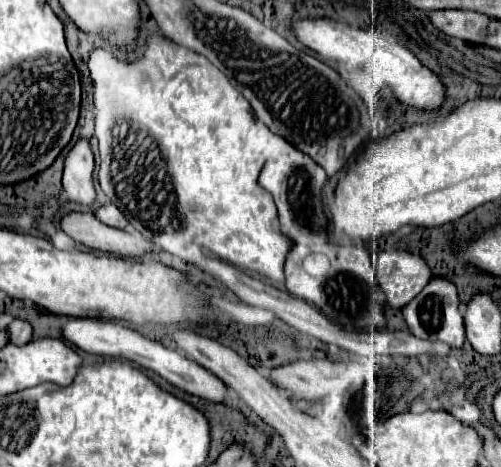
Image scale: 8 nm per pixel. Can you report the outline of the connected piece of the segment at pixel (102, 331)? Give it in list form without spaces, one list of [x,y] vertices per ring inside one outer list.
[[[73,319],[67,321],[63,325],[63,335],[67,341],[71,341],[73,345],[77,345],[79,349],[87,351],[87,353],[95,353],[95,355],[107,355],[107,357],[121,357],[121,359],[129,359],[139,363],[145,369],[155,371],[157,375],[161,375],[163,379],[167,379],[169,383],[173,383],[175,387],[205,397],[209,401],[215,403],[223,403],[229,395],[227,385],[223,385],[223,381],[219,381],[219,377],[215,377],[213,373],[209,373],[207,369],[203,369],[201,365],[197,365],[195,361],[183,357],[181,353],[167,349],[165,345],[161,345],[159,341],[147,339],[143,337],[139,331],[123,327],[115,321],[103,321],[103,319]]]

